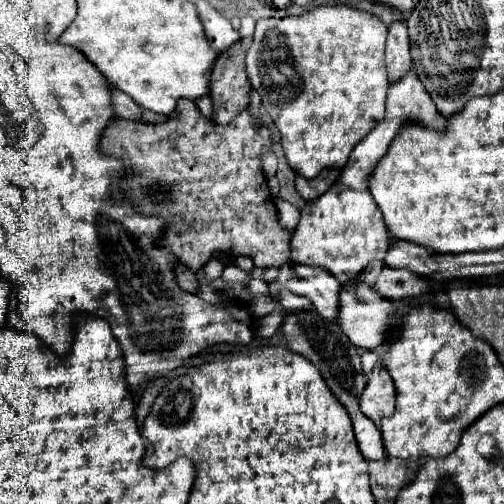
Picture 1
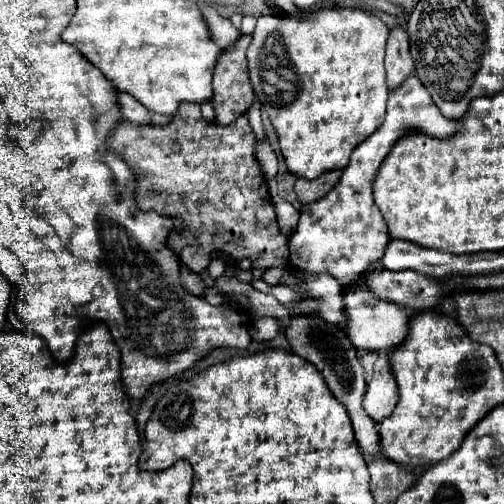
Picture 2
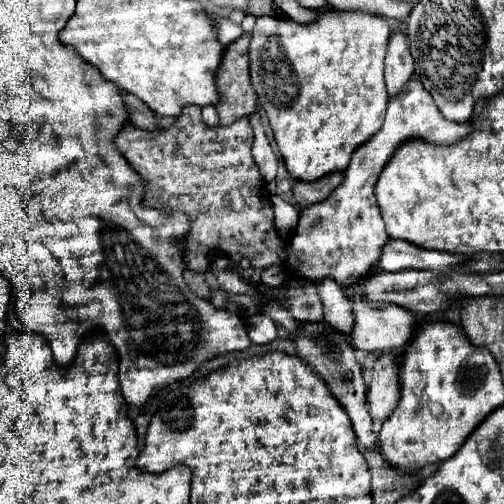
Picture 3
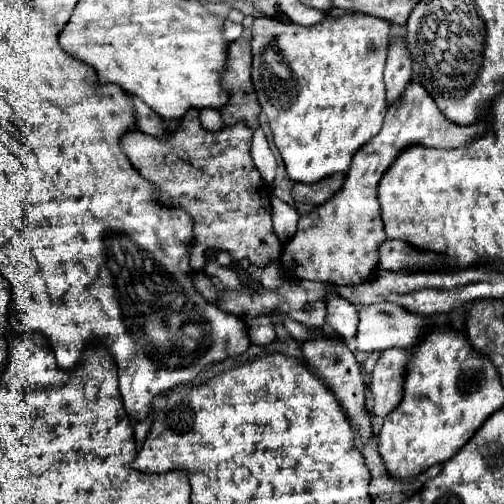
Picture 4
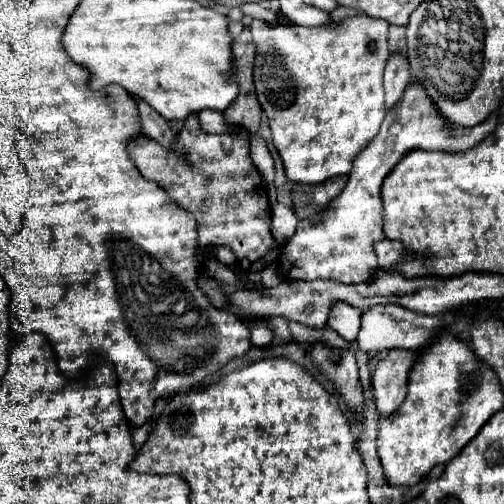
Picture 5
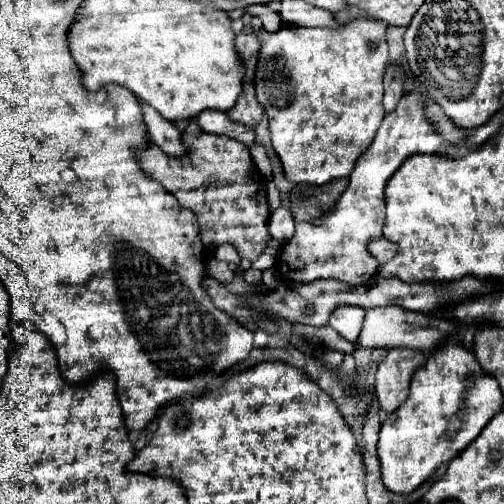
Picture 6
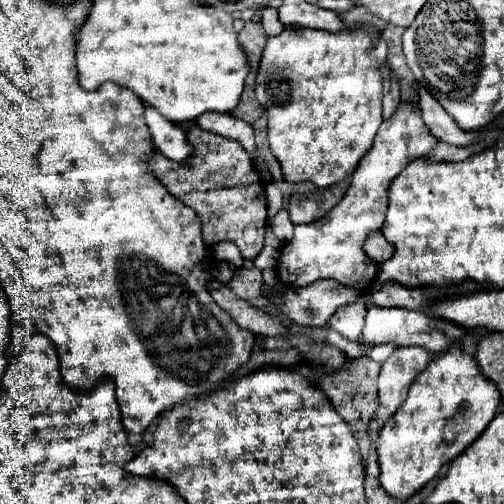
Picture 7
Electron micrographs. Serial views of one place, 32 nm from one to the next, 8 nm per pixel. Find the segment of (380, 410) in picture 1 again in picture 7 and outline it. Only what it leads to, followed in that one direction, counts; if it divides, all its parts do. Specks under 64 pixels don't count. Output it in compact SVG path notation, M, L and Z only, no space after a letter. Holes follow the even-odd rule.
M396 348L378 374L380 404L390 412L396 412L408 396L412 378L428 366L428 360L432 360L432 354L424 348Z

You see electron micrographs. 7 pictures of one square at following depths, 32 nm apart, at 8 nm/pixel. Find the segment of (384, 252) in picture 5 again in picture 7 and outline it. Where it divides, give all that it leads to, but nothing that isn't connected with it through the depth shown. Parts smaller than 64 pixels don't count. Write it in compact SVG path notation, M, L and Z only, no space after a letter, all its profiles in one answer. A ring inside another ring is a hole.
M370 236L364 244L364 250L368 252L368 256L372 256L372 260L376 260L378 264L384 264L386 260L390 260L390 256L394 254L394 246L382 236Z

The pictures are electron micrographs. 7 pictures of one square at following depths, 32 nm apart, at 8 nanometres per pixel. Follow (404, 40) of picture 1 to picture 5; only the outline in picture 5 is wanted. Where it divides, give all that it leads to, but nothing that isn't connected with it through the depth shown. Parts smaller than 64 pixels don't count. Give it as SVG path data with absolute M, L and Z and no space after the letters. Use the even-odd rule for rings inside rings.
M392 52L384 70L384 88L386 88L386 108L392 108L406 86L410 84L410 62L402 52Z

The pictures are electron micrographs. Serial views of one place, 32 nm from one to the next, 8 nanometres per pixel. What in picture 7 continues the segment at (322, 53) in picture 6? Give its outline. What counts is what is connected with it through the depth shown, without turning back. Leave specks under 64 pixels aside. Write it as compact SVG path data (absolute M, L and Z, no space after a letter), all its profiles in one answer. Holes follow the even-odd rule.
M356 24L344 30L312 30L284 28L278 36L268 36L258 76L256 98L268 114L268 142L272 154L282 164L284 180L312 182L326 188L350 176L360 158L368 152L382 124L382 66L388 47L382 38L382 28L374 24Z

